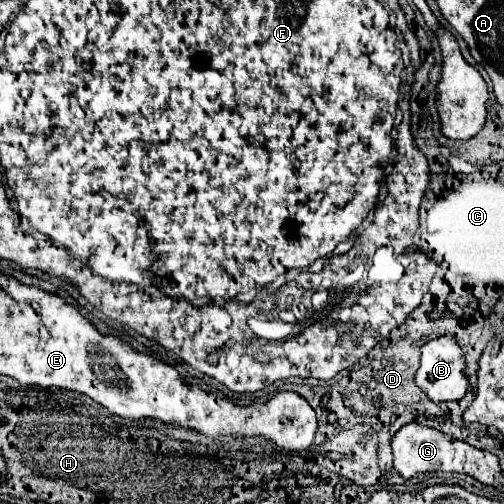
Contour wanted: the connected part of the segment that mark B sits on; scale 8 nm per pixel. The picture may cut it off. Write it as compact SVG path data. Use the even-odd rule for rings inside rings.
M447 336L435 338L421 348L421 364L419 364L419 370L415 374L415 382L423 390L423 394L429 396L435 404L449 402L449 400L461 400L465 396L469 382L467 382L467 376L463 372L465 364L463 364L461 356L463 356L461 348Z

